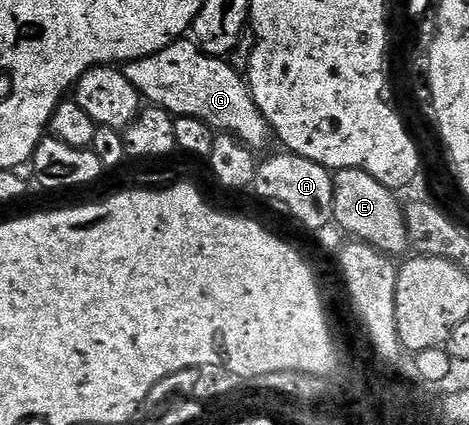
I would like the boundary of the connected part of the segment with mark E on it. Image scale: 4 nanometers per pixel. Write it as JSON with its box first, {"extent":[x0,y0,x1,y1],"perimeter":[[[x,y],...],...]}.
{"extent":[334,170,409,256],"perimeter":[[[337,170],[334,174],[334,222],[341,226],[346,233],[352,234],[353,239],[368,243],[375,250],[380,250],[383,254],[397,256],[404,249],[409,249],[408,225],[404,219],[405,207],[400,206],[400,202],[395,193],[387,190],[381,182],[374,180],[374,176],[367,174],[365,170]]]}

